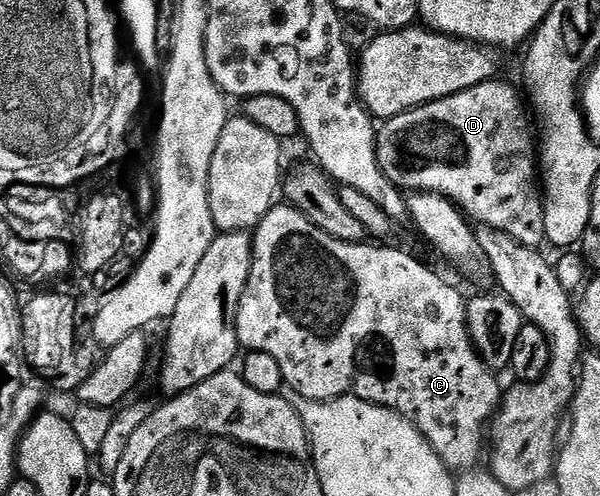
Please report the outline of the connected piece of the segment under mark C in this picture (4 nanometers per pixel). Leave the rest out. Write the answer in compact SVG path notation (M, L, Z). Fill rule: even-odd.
M288 203L278 204L272 209L267 216L262 219L257 225L257 228L252 230L251 236L253 238L253 262L251 263L251 275L247 279L247 287L243 291L243 295L239 299L239 307L237 308L237 340L240 348L248 352L266 352L267 355L271 355L272 358L279 363L279 367L282 368L282 379L284 384L288 386L290 390L299 395L303 395L307 399L312 401L330 401L336 397L358 397L364 401L370 401L376 405L382 405L387 407L391 411L395 411L399 415L403 415L416 429L424 435L425 440L431 443L431 447L435 451L435 455L439 455L439 459L443 459L443 463L454 474L460 475L466 472L472 472L475 465L473 465L473 457L477 457L481 452L486 452L487 449L487 426L492 422L498 408L499 408L499 393L497 397L497 381L492 369L486 367L483 363L483 359L477 353L477 348L471 343L471 335L467 331L467 315L465 314L465 306L467 304L466 298L461 298L461 293L453 285L448 285L439 274L433 269L428 269L421 261L416 261L409 253L404 253L401 249L388 249L388 244L385 243L362 243L356 245L355 243L347 243L346 241L340 241L335 239L331 235L327 235L327 231L319 231L319 227L315 227L315 223L311 223L311 219L307 219L307 215L303 215L298 209L293 208Z

